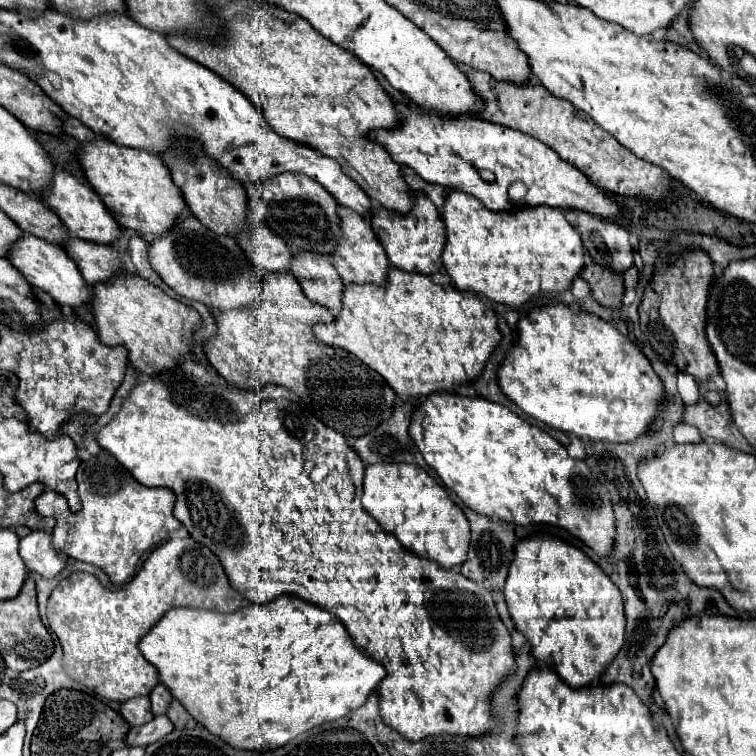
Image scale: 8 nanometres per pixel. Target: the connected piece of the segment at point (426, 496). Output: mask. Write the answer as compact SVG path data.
M371 464L365 468L365 486L363 486L363 508L381 524L381 528L395 538L413 554L435 560L441 568L461 566L467 560L471 530L469 522L461 508L447 496L445 488L441 488L425 470L413 464Z

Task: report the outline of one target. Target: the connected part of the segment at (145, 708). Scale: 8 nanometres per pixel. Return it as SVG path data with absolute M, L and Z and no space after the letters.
M139 696L139 698L131 698L131 700L123 702L119 712L127 720L129 726L141 726L141 724L147 724L149 720L153 720L151 704L149 704L147 696Z

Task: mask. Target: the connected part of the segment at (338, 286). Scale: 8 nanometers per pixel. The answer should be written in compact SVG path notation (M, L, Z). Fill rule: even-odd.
M295 252L291 272L303 286L309 300L329 308L335 314L341 314L343 280L327 256L319 256L315 252Z

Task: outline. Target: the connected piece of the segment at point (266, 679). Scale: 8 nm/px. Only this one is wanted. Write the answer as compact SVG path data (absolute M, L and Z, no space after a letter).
M279 596L277 600L273 600L269 604L251 604L247 608L237 610L237 612L231 612L231 614L223 614L223 612L215 612L215 610L173 608L151 628L149 634L145 634L141 638L139 650L157 668L159 680L167 686L171 696L177 698L185 706L187 712L199 724L203 724L211 734L219 736L229 746L239 748L239 750L257 750L257 752L275 750L275 748L287 744L295 736L299 736L299 734L303 734L315 726L321 726L325 722L333 722L341 716L347 716L351 710L357 710L359 706L363 706L367 696L385 678L385 668L381 664L375 664L373 660L367 660L367 656L363 656L363 652L359 652L359 648L355 648L351 644L351 638L349 638L345 626L339 620L335 620L333 614L323 612L323 608L315 608L313 604L307 604L305 600L299 600L295 596Z

